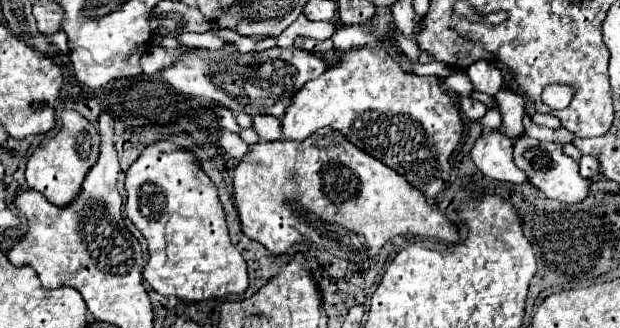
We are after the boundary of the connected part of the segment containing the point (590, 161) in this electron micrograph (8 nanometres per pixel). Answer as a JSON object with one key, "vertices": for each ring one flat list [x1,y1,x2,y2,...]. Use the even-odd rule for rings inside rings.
{"vertices":[[583,155,579,159,579,173,583,177,593,177,599,173,599,163,595,161,595,157,589,157,589,155]]}

